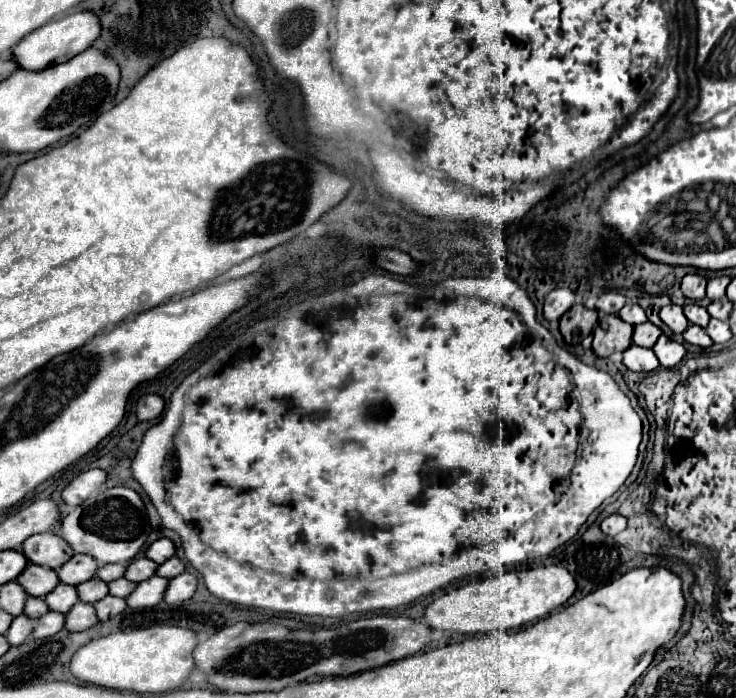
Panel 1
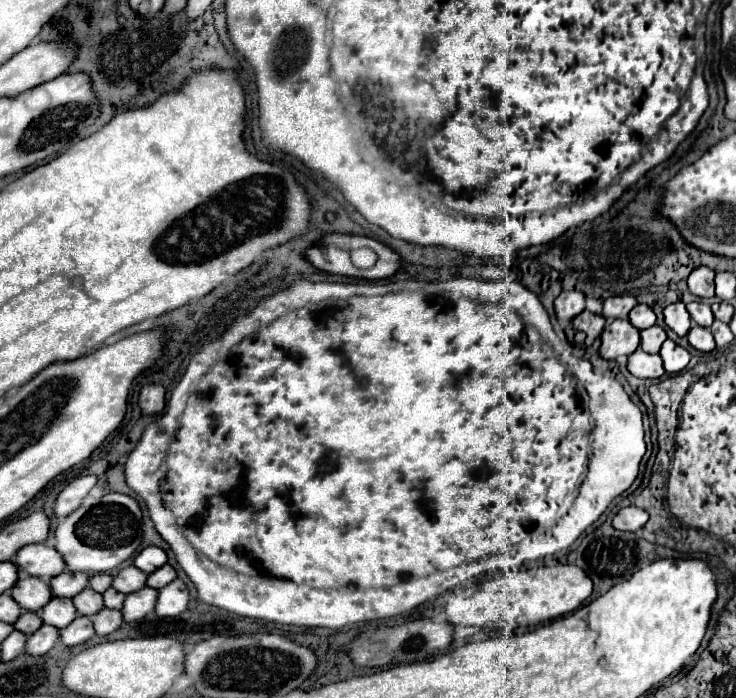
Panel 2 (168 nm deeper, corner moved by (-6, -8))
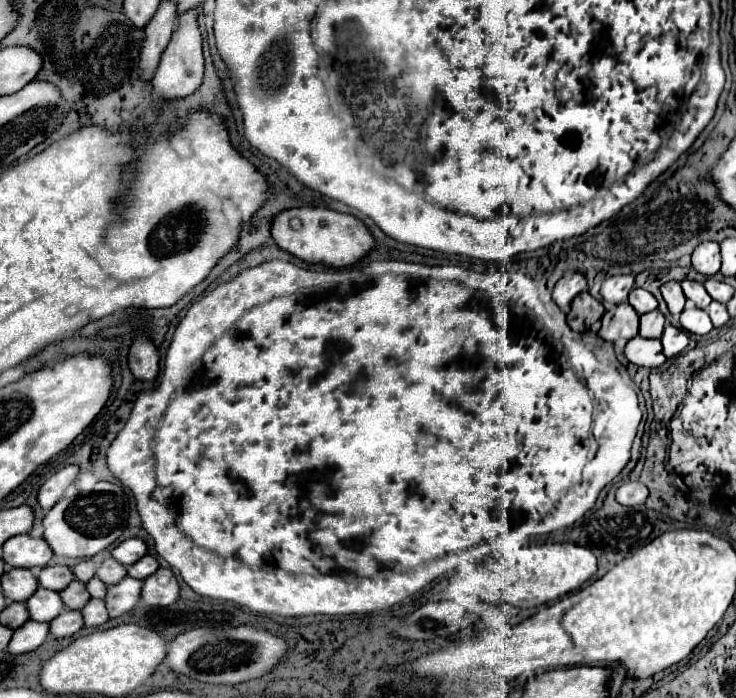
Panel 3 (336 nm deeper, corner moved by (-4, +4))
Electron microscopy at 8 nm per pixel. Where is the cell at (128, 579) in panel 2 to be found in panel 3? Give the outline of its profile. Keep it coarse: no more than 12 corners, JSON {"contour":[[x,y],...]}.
{"contour":[[106,558],[96,576],[104,584],[118,584],[126,576],[126,566]]}

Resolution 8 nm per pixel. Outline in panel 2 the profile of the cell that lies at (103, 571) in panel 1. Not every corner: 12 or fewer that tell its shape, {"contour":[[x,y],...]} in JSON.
{"contour":[[94,574],[90,586],[100,594],[112,586],[112,574]]}

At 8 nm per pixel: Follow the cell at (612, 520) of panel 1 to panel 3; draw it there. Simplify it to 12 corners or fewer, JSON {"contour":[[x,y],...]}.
{"contour":[[626,482],[616,490],[622,506],[640,506],[648,496],[642,482]]}

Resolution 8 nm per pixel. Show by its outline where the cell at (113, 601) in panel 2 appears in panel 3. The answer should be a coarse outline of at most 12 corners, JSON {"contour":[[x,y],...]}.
{"contour":[[98,578],[86,582],[92,598],[106,596],[106,584]]}

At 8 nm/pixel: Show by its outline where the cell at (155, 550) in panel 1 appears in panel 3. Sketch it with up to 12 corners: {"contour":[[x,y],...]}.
{"contour":[[140,538],[120,542],[110,554],[130,566],[146,554]]}

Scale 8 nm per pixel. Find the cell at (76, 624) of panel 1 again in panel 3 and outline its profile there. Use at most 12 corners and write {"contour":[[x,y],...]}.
{"contour":[[64,610],[50,622],[54,638],[76,634],[84,620],[78,610]]}

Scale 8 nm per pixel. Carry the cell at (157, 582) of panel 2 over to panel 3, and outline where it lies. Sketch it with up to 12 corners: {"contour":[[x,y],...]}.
{"contour":[[142,556],[128,566],[128,576],[144,580],[158,570],[152,556]]}

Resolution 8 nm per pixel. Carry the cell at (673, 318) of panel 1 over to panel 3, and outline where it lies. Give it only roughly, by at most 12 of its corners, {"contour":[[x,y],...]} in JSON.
{"contour":[[666,282],[662,296],[668,310],[678,316],[684,310],[680,282]]}

